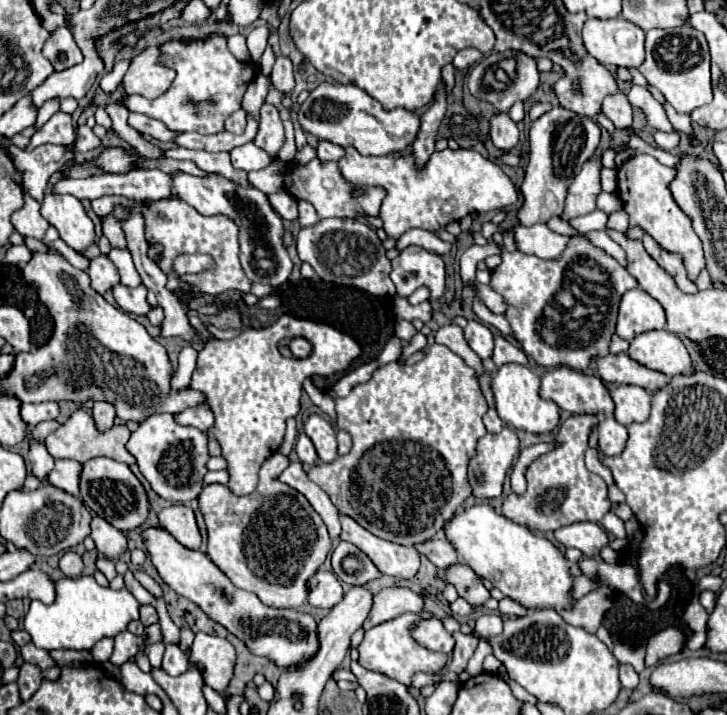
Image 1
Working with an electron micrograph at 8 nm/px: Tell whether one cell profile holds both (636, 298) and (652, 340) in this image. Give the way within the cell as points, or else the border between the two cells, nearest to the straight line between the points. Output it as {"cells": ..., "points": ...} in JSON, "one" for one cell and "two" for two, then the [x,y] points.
{"cells":"two","points":[[630,342],[641,333],[646,333],[647,331],[667,329]]}

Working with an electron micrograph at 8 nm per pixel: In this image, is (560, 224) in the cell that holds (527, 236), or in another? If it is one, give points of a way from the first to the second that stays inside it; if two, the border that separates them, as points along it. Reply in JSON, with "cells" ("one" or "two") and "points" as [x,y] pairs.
{"cells":"two","points":[[547,224],[547,227],[549,227],[551,231],[554,231],[555,233],[561,235],[566,235],[570,238]]}

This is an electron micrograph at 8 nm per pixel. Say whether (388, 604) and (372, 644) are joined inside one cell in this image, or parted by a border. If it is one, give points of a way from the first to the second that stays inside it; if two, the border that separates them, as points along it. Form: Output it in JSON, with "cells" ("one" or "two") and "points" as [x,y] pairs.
{"cells":"two","points":[[364,632],[408,612],[421,615]]}

